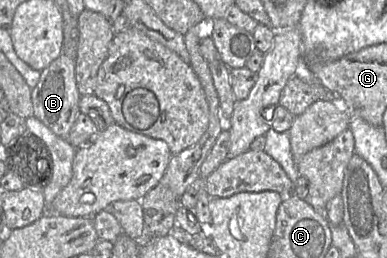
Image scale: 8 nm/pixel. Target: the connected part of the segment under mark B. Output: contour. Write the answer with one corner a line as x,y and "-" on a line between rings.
61,54
43,69
38,84
32,89
33,116
39,119
56,135
67,139
80,113
81,94
76,83
76,62
65,54

